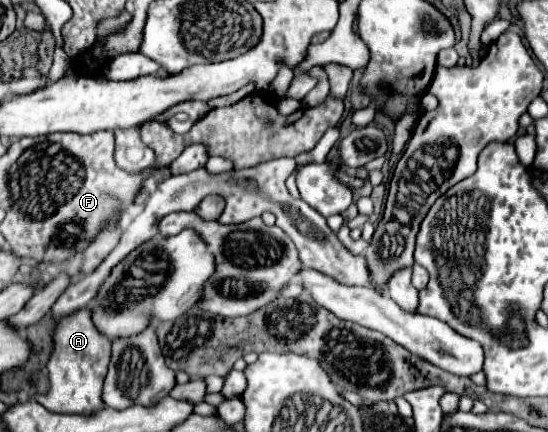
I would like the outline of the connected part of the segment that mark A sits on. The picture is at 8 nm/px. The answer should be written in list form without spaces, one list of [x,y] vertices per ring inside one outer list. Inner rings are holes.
[[[90,309],[74,311],[56,323],[52,333],[54,349],[48,359],[48,393],[36,395],[36,401],[58,413],[88,413],[102,409],[102,383],[110,361],[110,339],[100,333],[92,321]]]

